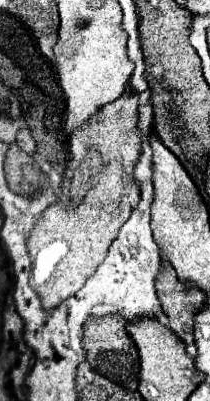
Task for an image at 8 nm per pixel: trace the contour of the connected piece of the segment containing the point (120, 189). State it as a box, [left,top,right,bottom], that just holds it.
[29,89,141,309]

